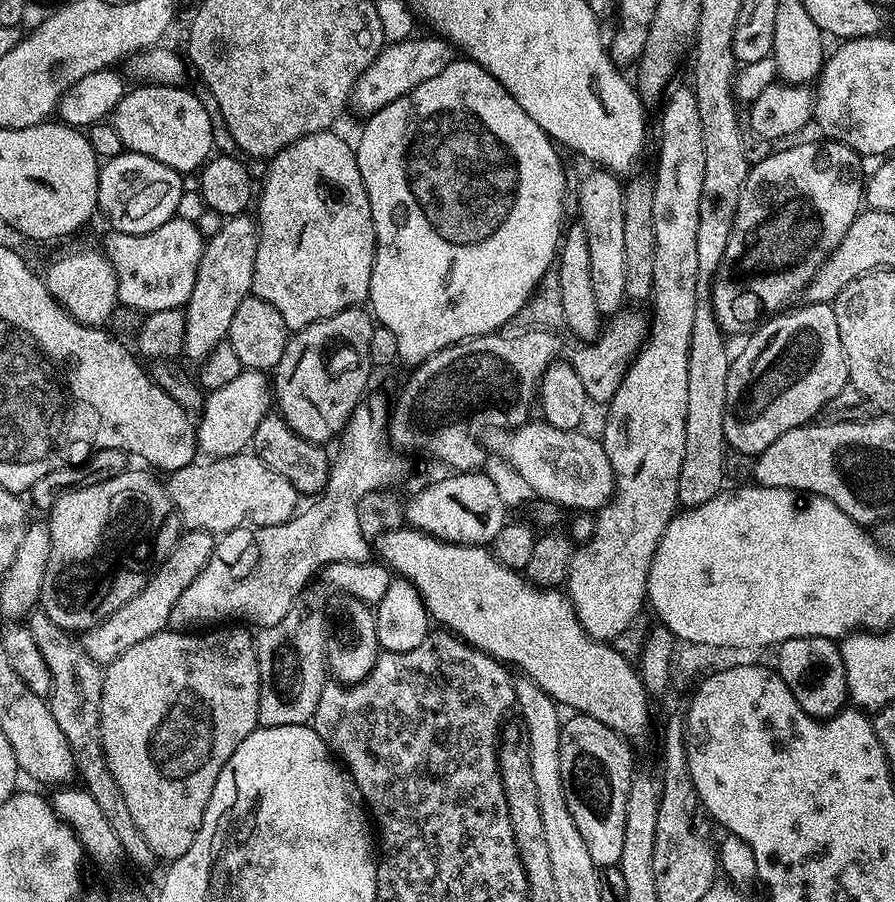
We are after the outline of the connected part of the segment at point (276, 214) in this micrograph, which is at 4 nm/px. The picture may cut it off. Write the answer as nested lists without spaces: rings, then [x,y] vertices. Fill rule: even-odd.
[[[325,130],[306,134],[295,140],[290,146],[286,146],[277,156],[267,161],[268,173],[264,176],[264,185],[258,188],[258,204],[260,200],[260,216],[258,215],[258,250],[254,258],[254,278],[252,279],[251,295],[262,298],[282,314],[282,322],[286,322],[289,330],[299,330],[310,326],[315,320],[330,318],[330,314],[338,314],[347,308],[363,305],[368,299],[370,290],[370,276],[374,270],[374,258],[376,257],[376,231],[374,230],[374,218],[370,210],[370,198],[366,194],[366,186],[362,182],[362,174],[358,170],[356,150],[351,143],[347,144],[336,130]]]

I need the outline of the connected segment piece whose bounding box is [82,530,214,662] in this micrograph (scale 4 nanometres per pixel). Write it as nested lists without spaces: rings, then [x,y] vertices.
[[[185,531],[174,546],[174,550],[168,553],[160,561],[155,571],[149,575],[144,589],[134,598],[130,598],[130,602],[126,602],[126,606],[122,606],[117,612],[110,614],[110,618],[106,618],[98,626],[83,633],[82,643],[86,654],[90,654],[90,658],[94,658],[97,662],[110,662],[114,658],[126,654],[126,650],[130,650],[130,646],[138,646],[138,642],[142,642],[142,638],[150,638],[154,634],[165,631],[169,627],[172,611],[178,598],[182,598],[186,586],[190,586],[190,582],[194,582],[194,578],[198,578],[198,574],[204,569],[210,558],[213,547],[213,533]]]

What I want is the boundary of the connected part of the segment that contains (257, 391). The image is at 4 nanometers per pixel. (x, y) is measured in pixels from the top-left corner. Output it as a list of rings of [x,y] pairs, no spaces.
[[[242,370],[238,378],[226,382],[226,386],[211,389],[207,393],[204,409],[196,424],[196,447],[205,457],[233,456],[251,445],[254,430],[258,430],[258,422],[269,415],[274,404],[269,377],[267,380],[264,376],[267,375],[260,370]]]

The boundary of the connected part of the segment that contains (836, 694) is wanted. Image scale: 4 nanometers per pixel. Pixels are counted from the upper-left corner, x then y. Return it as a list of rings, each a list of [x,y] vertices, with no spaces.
[[[821,636],[790,638],[779,644],[775,652],[775,671],[779,672],[786,686],[790,686],[790,694],[794,694],[798,706],[802,706],[806,714],[815,720],[826,720],[842,711],[848,700],[848,687],[837,641]]]

